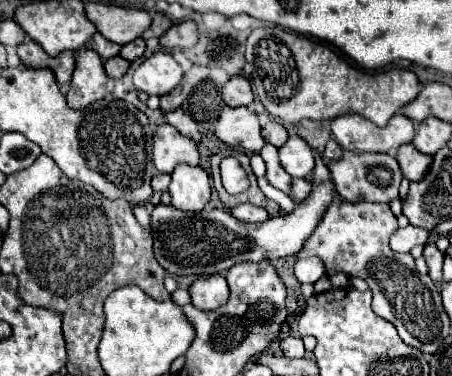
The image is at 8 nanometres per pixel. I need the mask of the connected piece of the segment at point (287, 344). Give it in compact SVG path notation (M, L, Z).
M287 336L279 342L281 350L285 356L291 356L291 358L303 358L305 356L305 348L303 348L303 340L301 338L293 338L293 336Z

